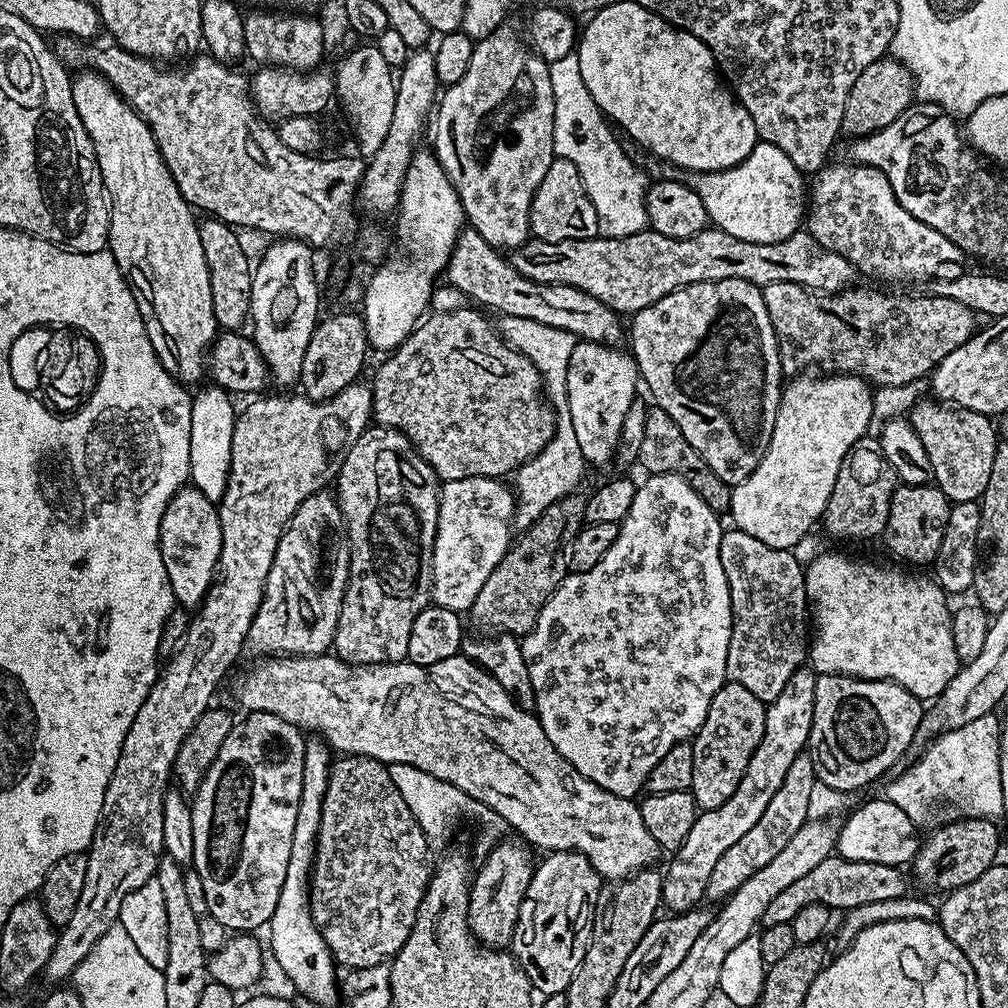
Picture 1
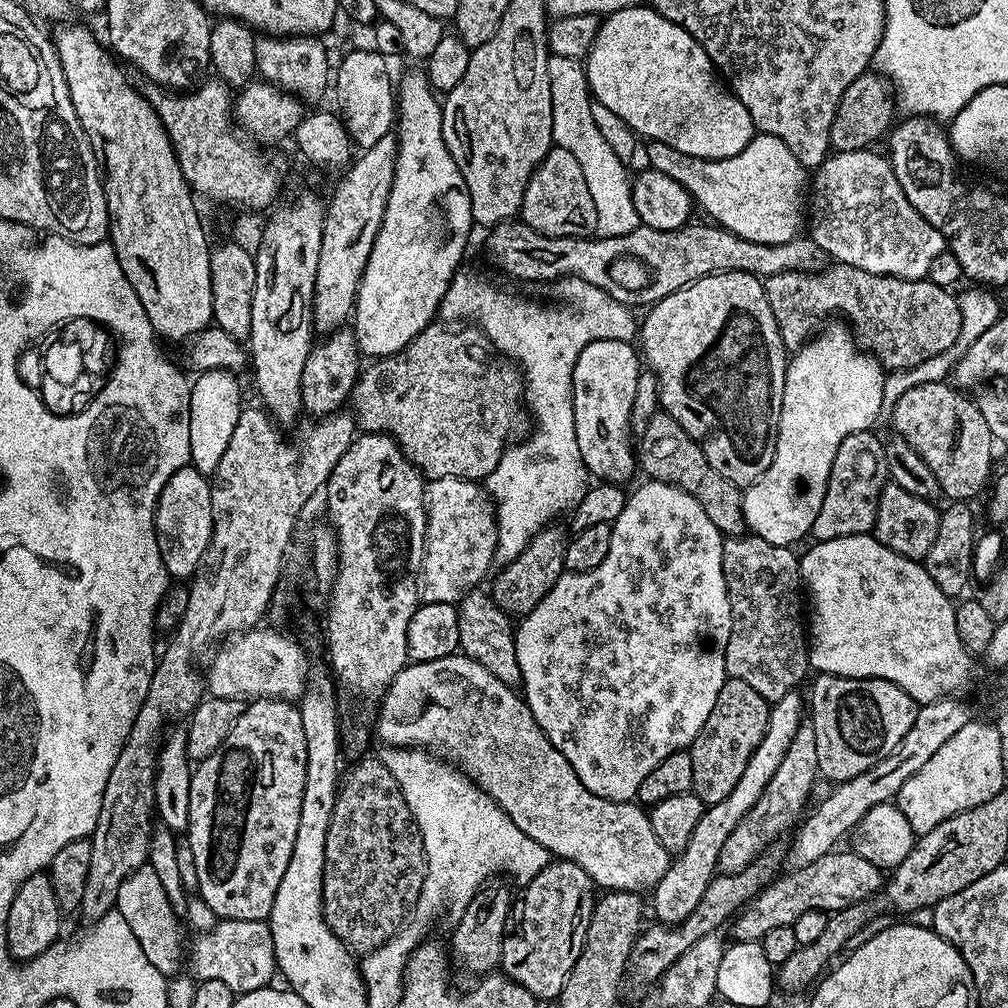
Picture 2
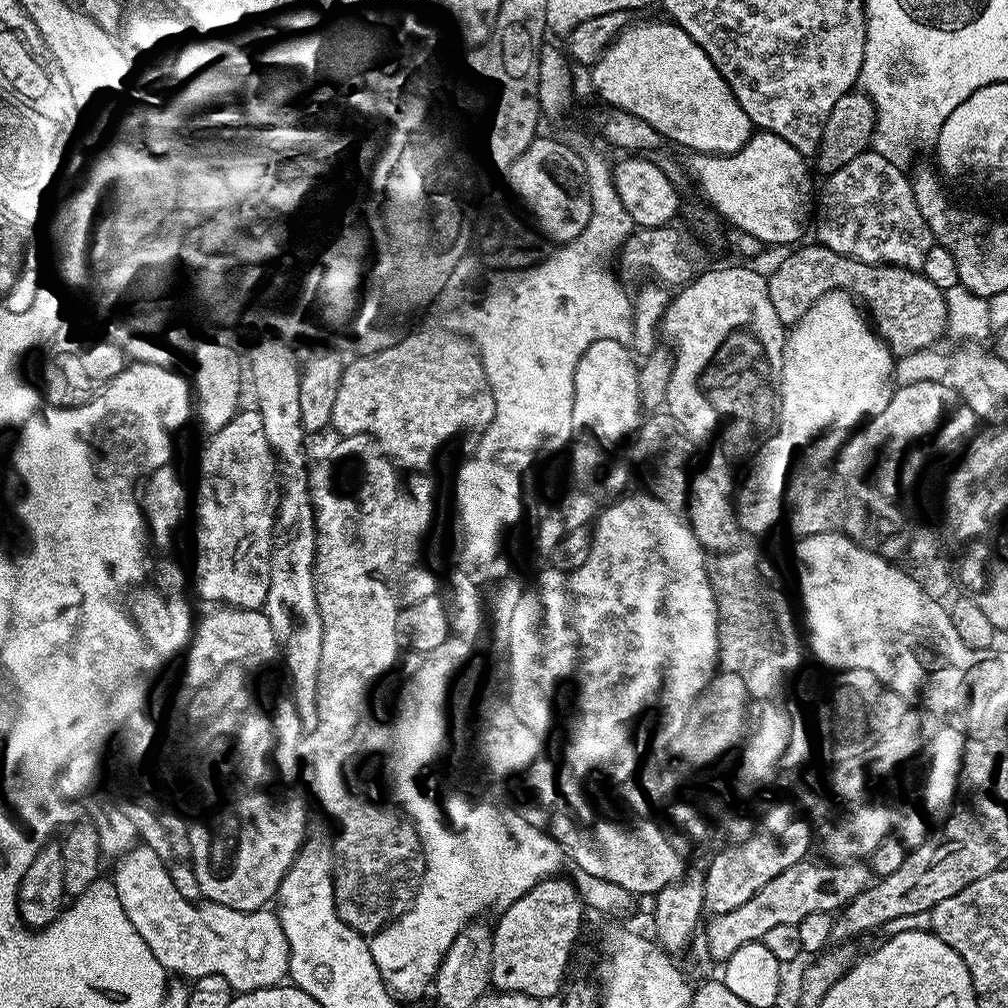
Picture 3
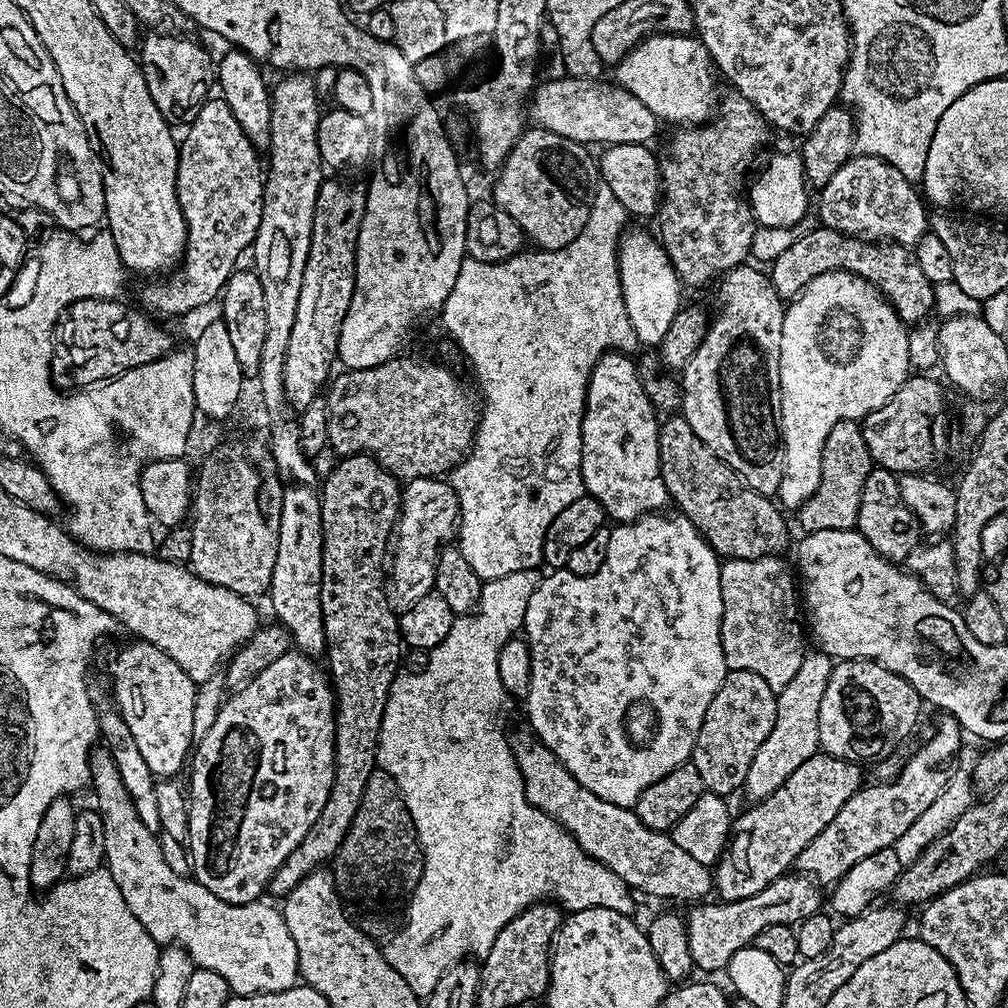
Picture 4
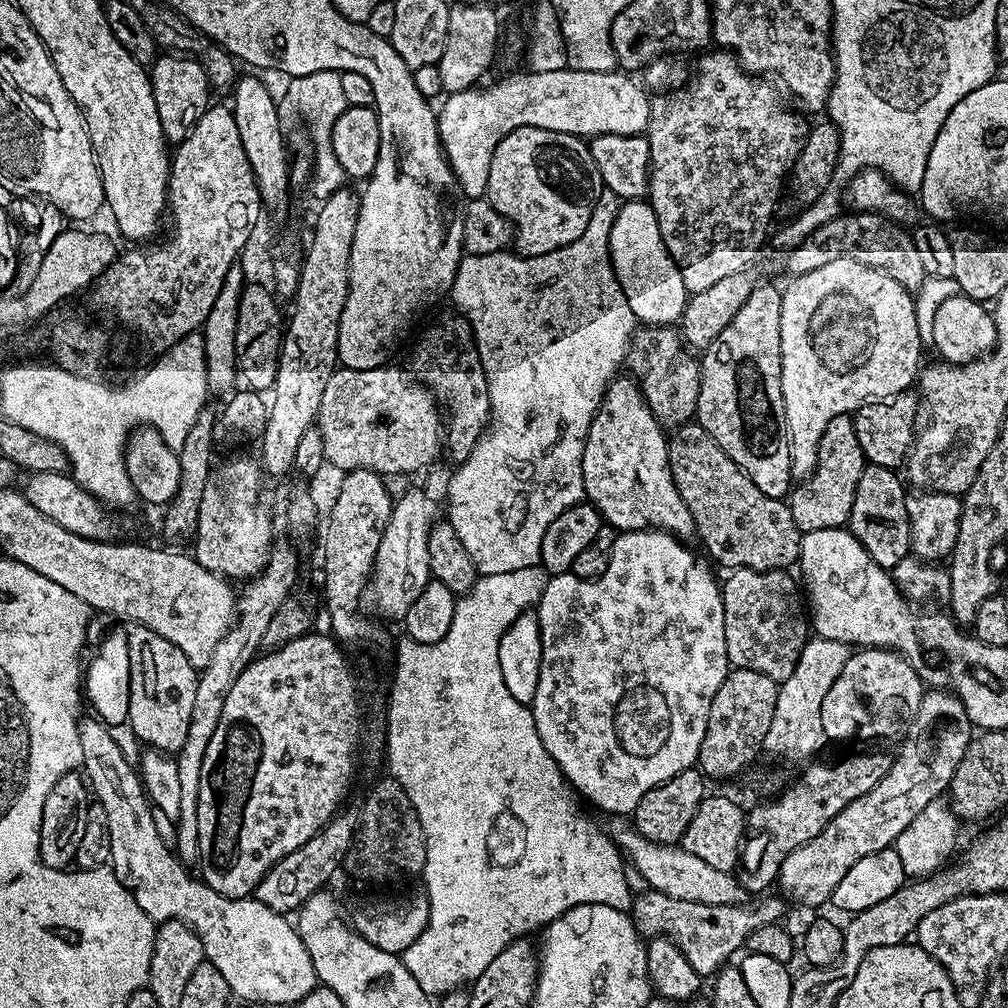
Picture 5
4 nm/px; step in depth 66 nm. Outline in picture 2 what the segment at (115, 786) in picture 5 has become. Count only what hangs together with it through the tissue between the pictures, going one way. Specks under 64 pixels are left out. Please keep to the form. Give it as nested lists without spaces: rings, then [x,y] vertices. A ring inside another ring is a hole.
[[[145,866],[130,874],[116,891],[114,908],[122,914],[122,918],[126,918],[130,930],[134,930],[134,938],[138,938],[138,946],[142,946],[150,966],[154,966],[154,970],[166,978],[175,977],[181,971],[180,959],[184,956],[184,940],[180,937],[182,920],[171,908],[170,900],[154,870]],[[220,920],[208,933],[199,933],[192,944],[192,969],[191,975],[196,978],[214,978],[218,982],[226,982],[230,990],[241,994],[273,983],[272,975],[277,975],[276,955],[272,931],[267,923],[262,920]]]

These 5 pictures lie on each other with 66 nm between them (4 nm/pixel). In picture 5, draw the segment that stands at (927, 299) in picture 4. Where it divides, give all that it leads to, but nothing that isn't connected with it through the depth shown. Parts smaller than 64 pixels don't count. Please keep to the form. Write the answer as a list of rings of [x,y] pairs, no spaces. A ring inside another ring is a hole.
[[[849,211],[826,222],[826,226],[818,226],[810,238],[806,238],[797,248],[791,249],[788,256],[789,277],[810,274],[810,270],[818,270],[818,266],[826,266],[826,262],[834,262],[834,258],[849,256],[852,260],[862,262],[871,268],[885,272],[894,282],[903,288],[916,290],[925,278],[922,261],[918,250],[914,250],[911,235],[899,223],[888,220],[876,212]]]

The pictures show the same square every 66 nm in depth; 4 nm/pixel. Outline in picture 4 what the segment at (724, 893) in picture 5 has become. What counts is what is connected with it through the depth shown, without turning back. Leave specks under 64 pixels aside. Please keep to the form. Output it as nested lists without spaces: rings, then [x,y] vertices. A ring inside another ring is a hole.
[[[529,738],[529,740],[515,741],[514,751],[516,762],[520,765],[524,777],[524,792],[528,795],[531,804],[555,818],[575,838],[578,846],[582,846],[585,854],[593,856],[598,862],[614,870],[614,874],[618,874],[618,878],[622,878],[622,882],[628,885],[629,889],[636,891],[637,888],[648,896],[661,896],[664,900],[692,900],[688,902],[700,902],[713,895],[713,869],[709,865],[697,862],[695,858],[690,858],[690,854],[686,854],[686,850],[682,850],[682,846],[678,846],[678,842],[674,842],[669,833],[650,830],[637,818],[632,808],[623,808],[614,802],[606,802],[590,794],[590,790],[579,784],[564,769],[560,759],[539,740]]]

